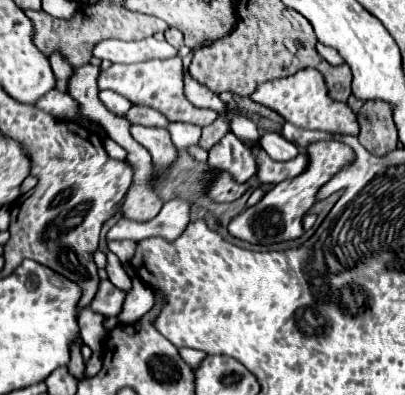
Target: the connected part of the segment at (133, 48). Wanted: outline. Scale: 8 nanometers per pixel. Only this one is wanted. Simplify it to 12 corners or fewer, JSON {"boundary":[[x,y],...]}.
{"boundary":[[106,39],[94,57],[114,63],[140,63],[178,57],[166,41],[126,43]]}

